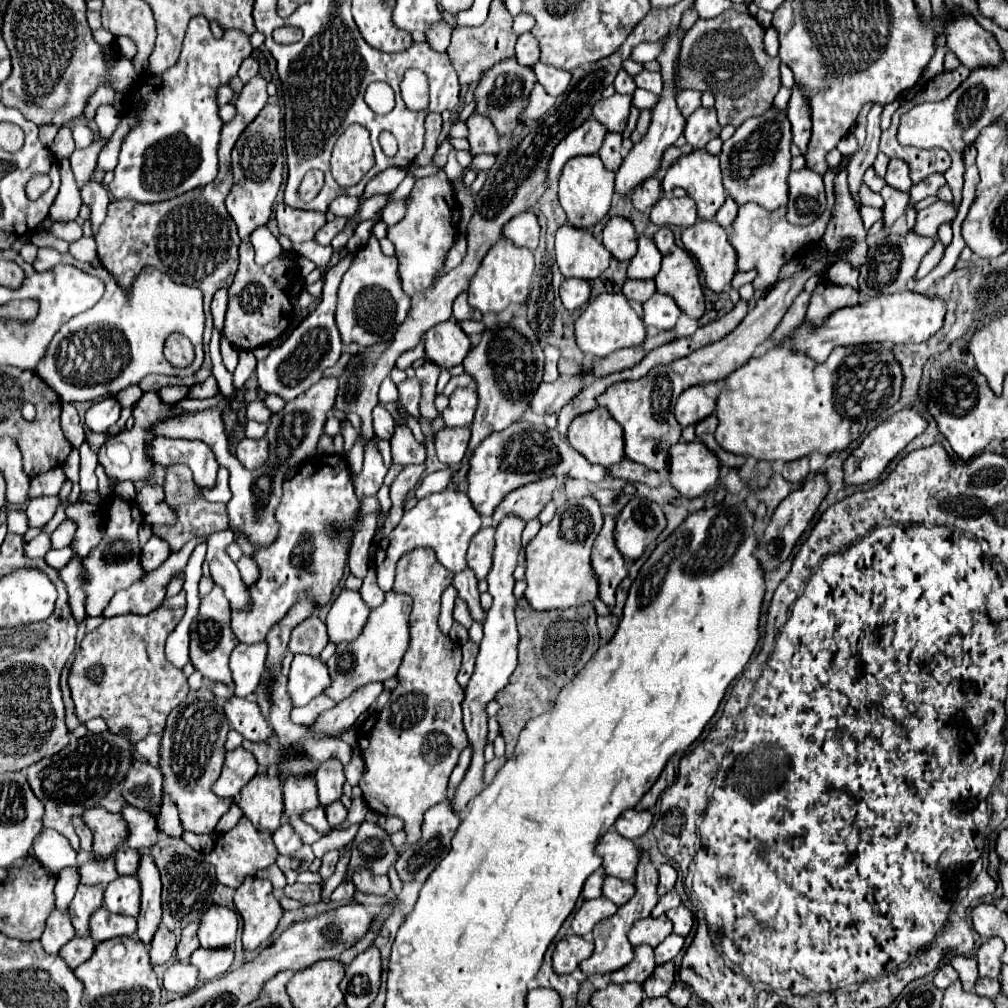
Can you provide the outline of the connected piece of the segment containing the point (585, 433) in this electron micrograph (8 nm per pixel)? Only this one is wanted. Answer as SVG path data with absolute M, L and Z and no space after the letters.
M596 407L578 415L568 427L568 443L586 455L590 463L602 467L624 459L622 427L610 417L606 407Z

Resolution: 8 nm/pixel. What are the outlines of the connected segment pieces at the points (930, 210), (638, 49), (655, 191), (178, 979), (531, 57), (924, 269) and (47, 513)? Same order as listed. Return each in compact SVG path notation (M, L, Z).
M936 201L934 205L918 211L916 225L912 227L912 231L918 233L918 235L924 235L924 237L934 237L938 227L940 227L940 223L952 221L954 215L956 215L956 211L952 211L952 205Z
M656 41L656 43L642 43L642 45L636 45L632 49L632 61L636 63L648 63L648 61L654 61L660 53L660 47L662 47L662 41Z
M652 177L652 179L646 179L642 183L642 187L636 187L636 191L632 193L632 203L638 211L644 211L648 207L652 207L662 195L662 189L660 189L660 179L658 177Z
M174 963L164 973L164 989L176 995L186 995L198 985L198 971L190 963Z
M524 33L516 41L516 61L520 65L532 67L540 59L540 47L536 43L536 37L532 33Z
M936 237L934 239L934 245L932 245L932 249L928 251L928 255L922 259L922 263L920 263L920 269L918 269L918 273L916 273L916 277L918 279L922 279L922 277L926 277L938 263L940 263L940 259L944 257L944 245L942 245L942 241Z
M38 497L32 499L26 507L26 515L28 515L28 527L44 527L48 523L48 519L54 517L56 509L60 505L60 497Z

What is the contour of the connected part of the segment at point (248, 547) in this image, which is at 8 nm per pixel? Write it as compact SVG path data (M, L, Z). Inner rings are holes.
M316 455L316 457L312 457L308 463L304 463L304 465L298 469L298 473L296 473L294 477L290 477L290 479L286 479L286 481L282 483L282 491L284 491L284 495L282 495L282 501L280 501L275 512L275 517L280 524L280 535L278 535L278 539L276 539L276 543L274 543L272 547L254 550L253 545L245 535L239 534L238 537L237 535L235 536L235 542L240 546L243 555L256 559L256 563L258 563L258 567L260 567L260 579L250 587L250 591L252 591L252 607L250 607L248 611L244 611L244 615L232 615L232 631L234 631L234 635L236 635L242 643L248 643L248 645L258 643L258 641L264 641L266 635L268 635L268 631L290 611L292 605L300 603L302 599L308 597L308 599L312 599L316 605L326 605L326 603L332 599L332 591L336 589L336 585L340 583L340 579L342 579L342 575L344 575L344 567L346 567L346 561L348 561L348 541L350 541L352 535L354 535L354 527L356 527L358 513L360 513L360 503L358 503L358 499L356 499L356 495L354 495L348 461L346 461L344 457L340 457L340 455ZM328 527L332 527L334 533L330 533Z

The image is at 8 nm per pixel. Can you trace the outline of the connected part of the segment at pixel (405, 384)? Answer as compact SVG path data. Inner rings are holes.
M416 377L402 381L398 385L398 403L416 419L420 419L418 401L420 401L420 381Z

